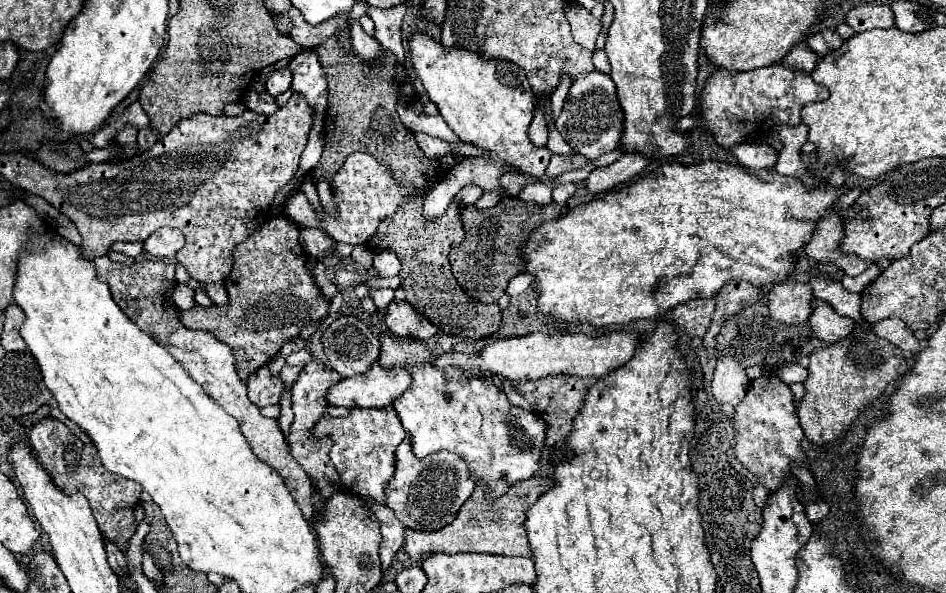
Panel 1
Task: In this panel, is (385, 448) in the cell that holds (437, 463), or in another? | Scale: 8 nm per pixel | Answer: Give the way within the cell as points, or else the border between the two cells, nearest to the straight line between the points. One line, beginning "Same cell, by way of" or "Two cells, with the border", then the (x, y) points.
Two cells, with the border (384, 505), (384, 491), (395, 471), (395, 450), (408, 437)

